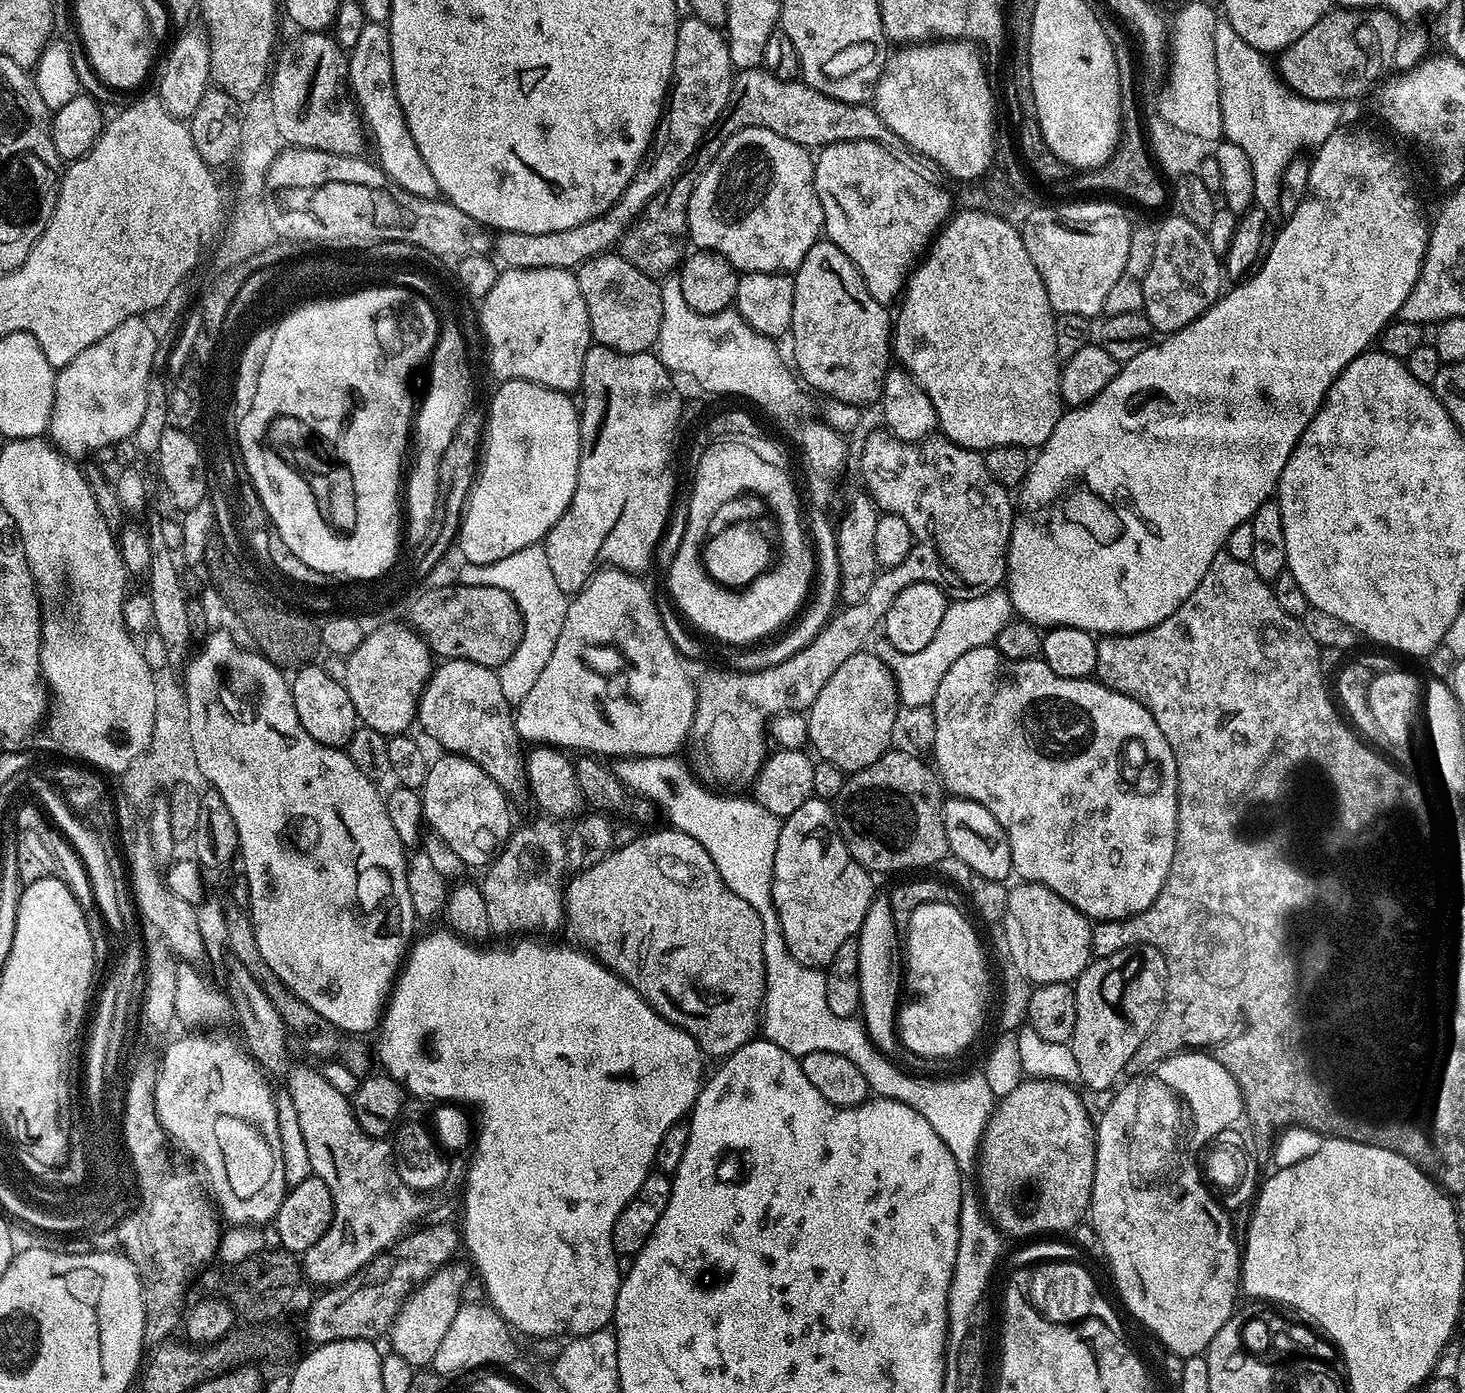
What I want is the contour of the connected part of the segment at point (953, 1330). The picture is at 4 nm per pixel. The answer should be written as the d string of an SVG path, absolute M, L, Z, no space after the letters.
M972 1198L965 1199L960 1208L960 1237L958 1238L958 1258L950 1282L948 1295L948 1351L947 1359L956 1362L959 1358L960 1344L968 1332L973 1331L972 1319L976 1316L976 1307L984 1300L988 1292L988 1283L992 1280L992 1271L1000 1260L1000 1240L1002 1233L996 1227L991 1216Z

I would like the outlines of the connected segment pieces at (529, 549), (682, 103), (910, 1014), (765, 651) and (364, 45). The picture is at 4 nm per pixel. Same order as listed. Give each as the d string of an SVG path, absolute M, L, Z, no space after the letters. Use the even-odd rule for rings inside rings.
M531 544L518 550L518 554L510 554L510 558L498 558L498 562L467 563L460 570L458 580L459 583L470 586L494 586L498 590L506 590L506 594L514 598L524 619L524 633L518 650L514 650L514 654L506 658L506 662L498 671L502 682L502 694L509 698L530 694L530 686L538 682L538 674L542 674L546 662L550 662L554 654L556 639L564 625L570 603L569 597L560 589L558 582L554 582L546 550L540 544Z
M689 15L681 19L678 30L678 42L674 50L674 79L670 89L670 99L667 101L663 117L656 127L656 135L652 138L652 147L648 155L638 166L634 178L630 178L630 186L614 202L610 210L606 210L598 218L590 222L582 222L582 226L574 226L570 230L554 230L546 234L522 234L521 232L501 232L494 240L494 256L505 269L525 268L538 270L539 268L566 268L575 270L588 260L596 256L611 253L619 245L620 240L628 233L632 223L639 218L650 201L652 201L667 184L671 184L681 175L684 163L695 157L702 141L713 131L714 125L724 114L724 108L730 98L730 90L734 79L734 69L728 41L721 29L702 22L697 16Z
M938 901L933 904L918 906L910 914L909 926L906 931L906 971L902 976L902 999L898 1004L896 1026L899 1043L901 1045L905 1044L916 1056L956 1056L963 1048L971 1046L972 1039L979 1034L980 1027L984 1024L984 1007L988 1004L988 964L986 960L980 957L980 948L973 921L969 917L967 920L953 904L952 902Z
M835 538L829 539L828 544L824 540L818 541L817 544L815 541L814 587L811 589L810 599L805 603L802 611L799 613L798 619L787 631L777 635L771 642L764 642L759 646L748 646L743 650L737 651L740 653L736 656L736 664L734 664L735 671L761 672L770 666L778 666L778 662L786 662L786 658L794 658L794 654L798 654L798 650L810 646L810 642L814 642L814 638L818 638L818 634L821 630L823 630L823 628L828 625L829 620L836 615L840 603L838 542ZM772 642L773 644L768 644Z
M365 23L358 43L347 53L348 87L352 99L366 129L367 139L376 147L375 163L396 187L414 194L418 198L435 200L441 195L430 166L422 162L418 146L406 126L402 106L398 106L398 94L394 90L394 70L390 58L390 34L383 24Z

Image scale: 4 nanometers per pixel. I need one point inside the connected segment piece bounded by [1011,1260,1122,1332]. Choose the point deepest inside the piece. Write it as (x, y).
(1064, 1292)

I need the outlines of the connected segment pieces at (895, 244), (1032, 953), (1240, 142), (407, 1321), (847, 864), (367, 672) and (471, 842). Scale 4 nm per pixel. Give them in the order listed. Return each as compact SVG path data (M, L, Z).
M855 140L828 144L819 149L814 163L814 186L824 215L823 235L838 245L850 262L854 262L866 282L866 290L874 294L877 302L891 305L891 300L895 301L903 293L918 257L927 249L932 237L943 228L949 216L953 215L951 194L943 188L943 183L914 174L907 159L895 156L874 142Z
M1016 882L1012 889L1007 889L1006 896L1011 901L1019 926L1028 936L1028 968L1023 975L1033 985L1075 982L1093 959L1092 924L1088 917L1041 884Z
M1227 18L1217 19L1214 26L1214 63L1218 65L1218 86L1222 102L1222 136L1225 141L1239 146L1246 158L1250 158L1250 170L1254 170L1254 198L1256 204L1270 213L1276 212L1278 190L1282 186L1282 174L1292 160L1301 155L1303 148L1309 150L1326 142L1341 127L1339 107L1331 100L1307 100L1285 86L1283 80L1275 75L1268 76L1268 64L1265 53L1250 46L1230 26Z
M456 1263L446 1264L421 1283L407 1298L389 1329L391 1351L406 1358L415 1368L429 1365L440 1354L452 1324L459 1319L462 1286L471 1279L472 1274L467 1263Z
M810 799L802 802L794 814L783 817L778 834L778 850L774 850L774 874L772 875L772 901L778 914L780 933L786 938L786 946L802 966L821 970L838 954L838 946L846 938L859 933L862 922L872 905L873 873L859 864L850 854L846 842L836 828L834 808L827 800Z
M404 624L398 628L376 631L370 638L364 638L362 646L358 646L358 650L351 652L343 664L342 683L344 689L350 694L350 702L354 702L354 710L363 727L373 728L378 730L378 734L391 738L407 733L411 729L408 727L417 723L416 705L420 695L424 693L424 685L428 683L428 677L432 675L434 667L434 653L419 633Z
M444 754L441 757L441 760L433 759L429 763L426 782L422 789L425 825L438 833L442 842L450 842L454 854L458 854L458 858L462 858L462 862L469 869L483 869L495 860L514 831L512 812L508 809L509 797L498 786L498 782L494 782L494 778L490 778L490 774L482 770L482 766L470 762L465 756Z

